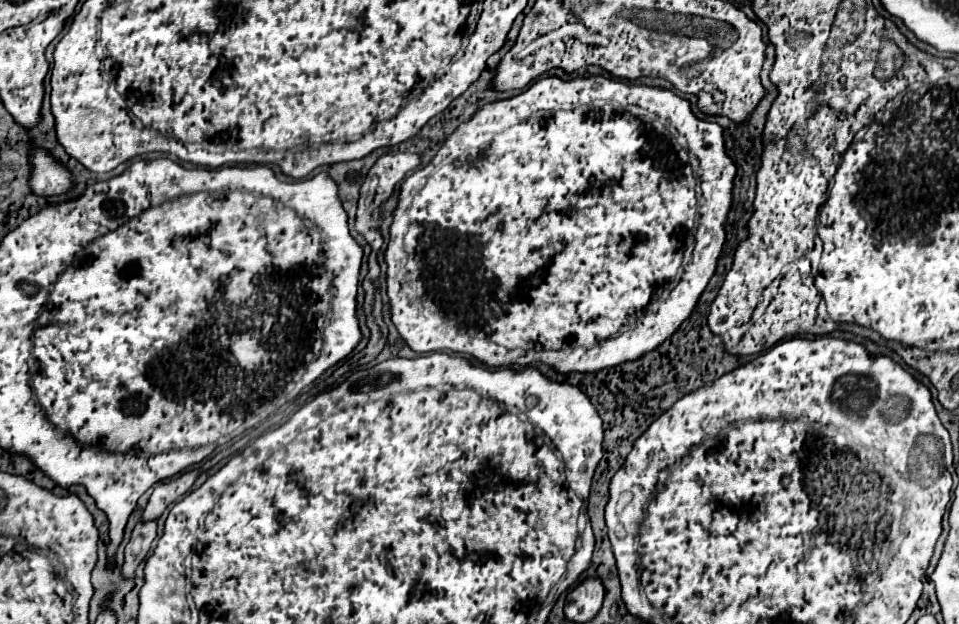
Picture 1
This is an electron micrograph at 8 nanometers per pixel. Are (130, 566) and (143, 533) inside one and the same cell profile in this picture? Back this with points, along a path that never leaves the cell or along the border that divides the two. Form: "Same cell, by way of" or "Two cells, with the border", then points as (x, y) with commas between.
Same cell, by way of (144, 548)

